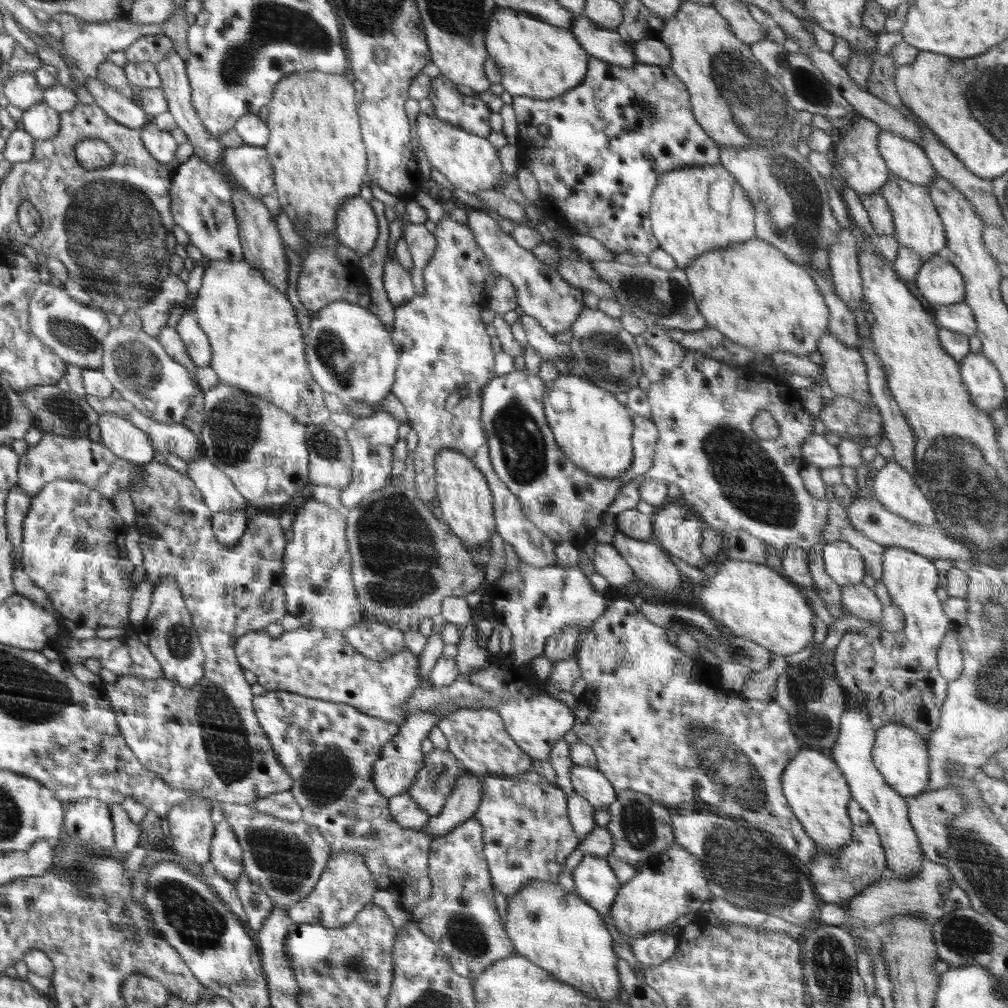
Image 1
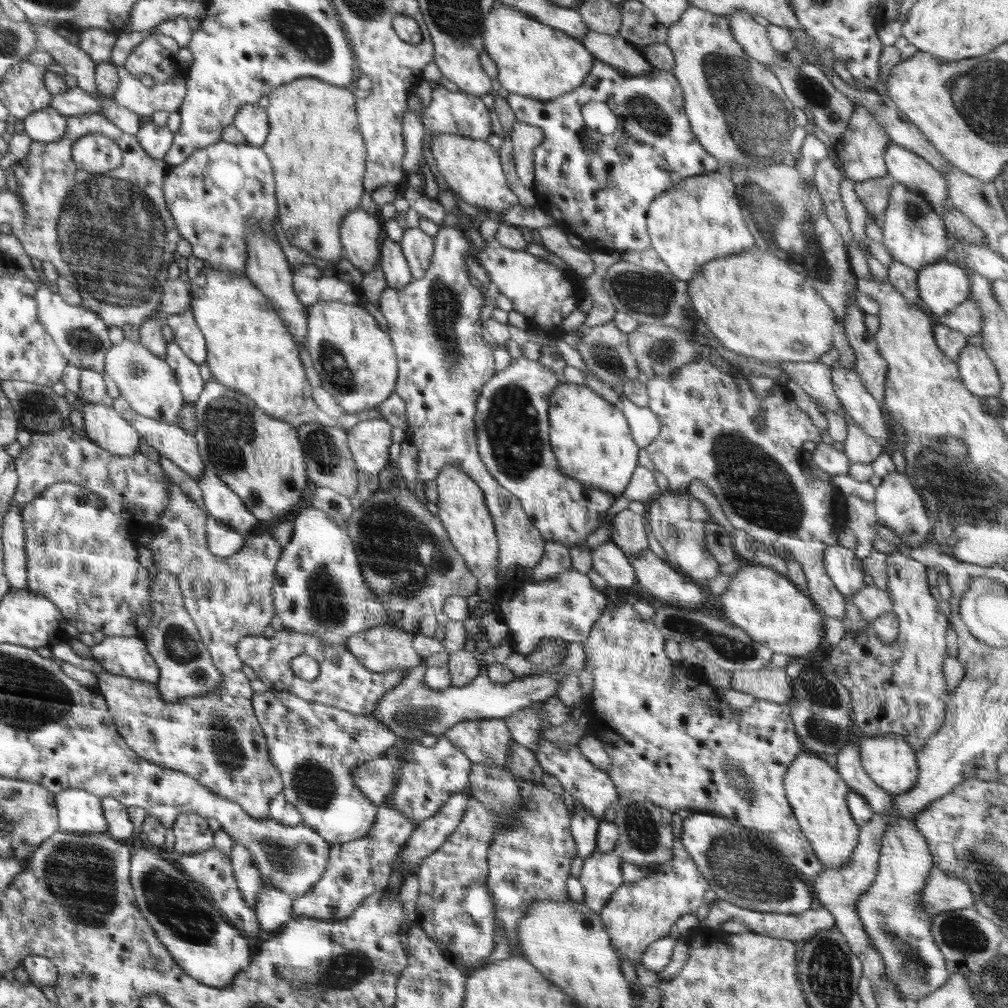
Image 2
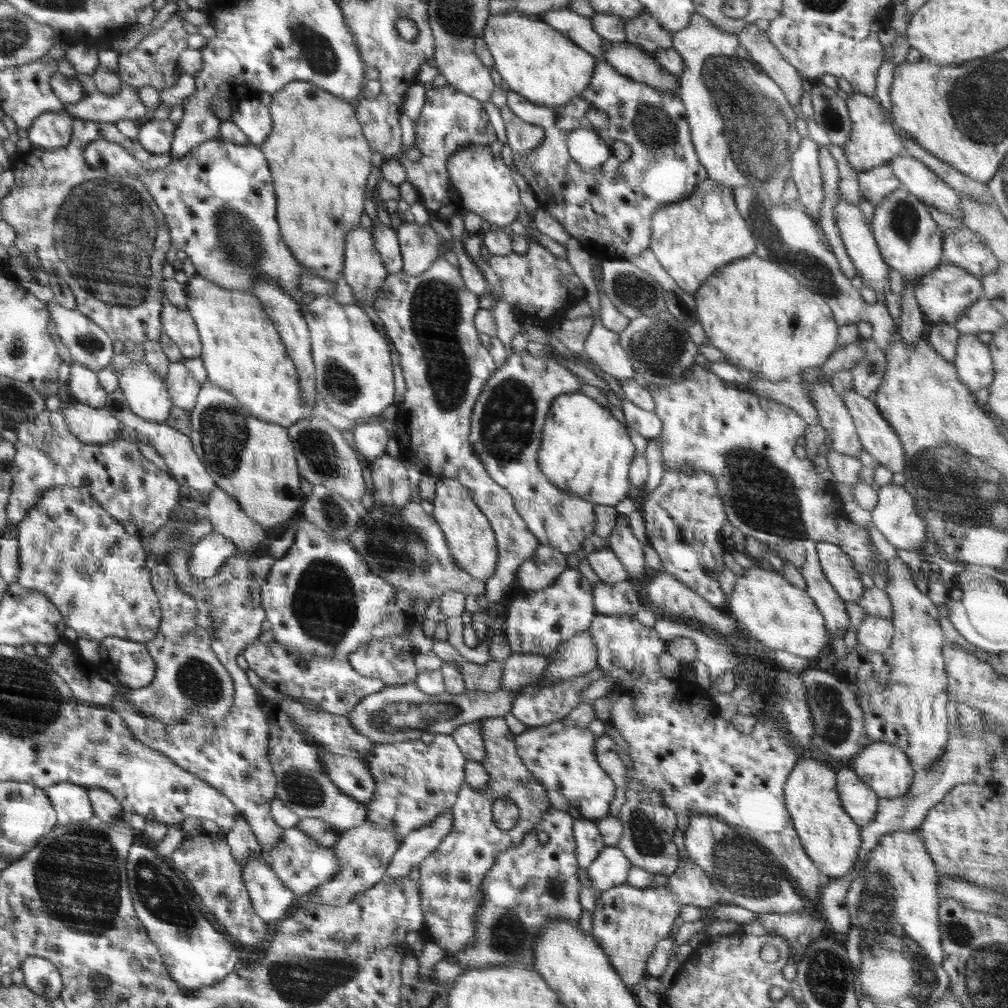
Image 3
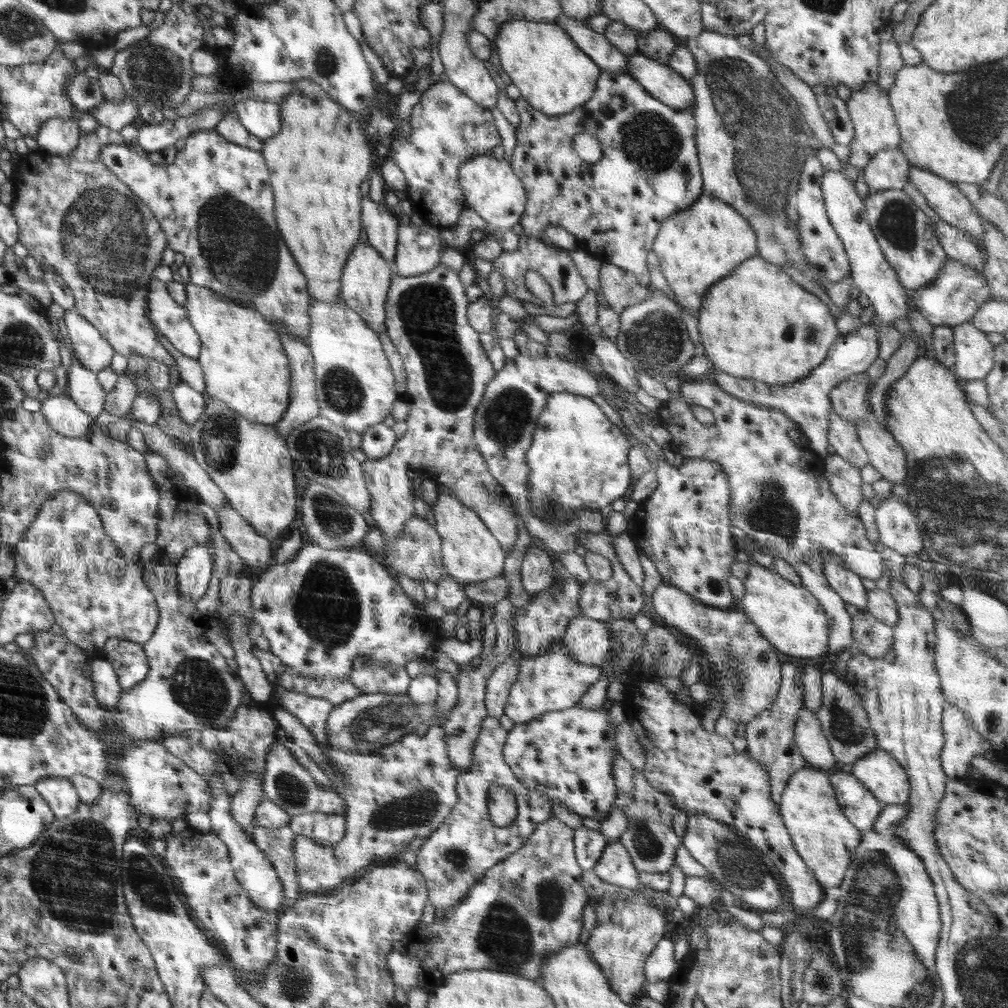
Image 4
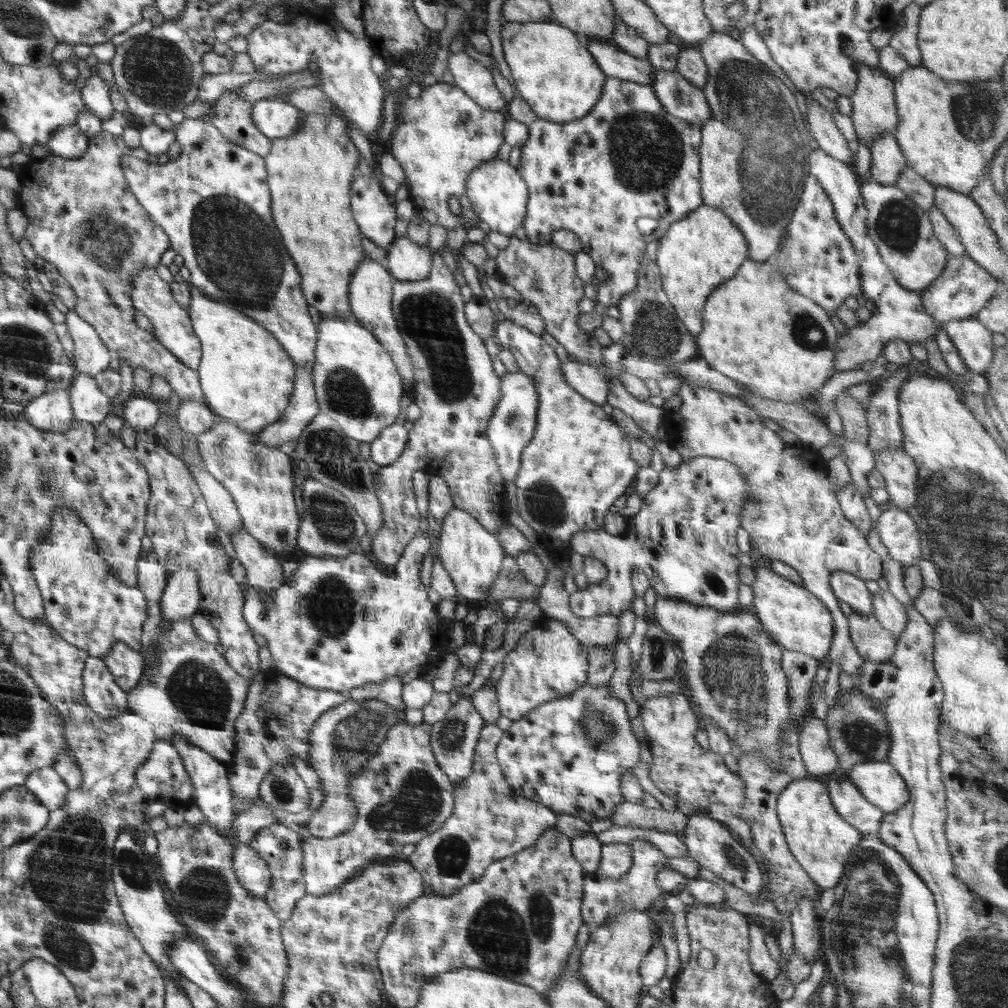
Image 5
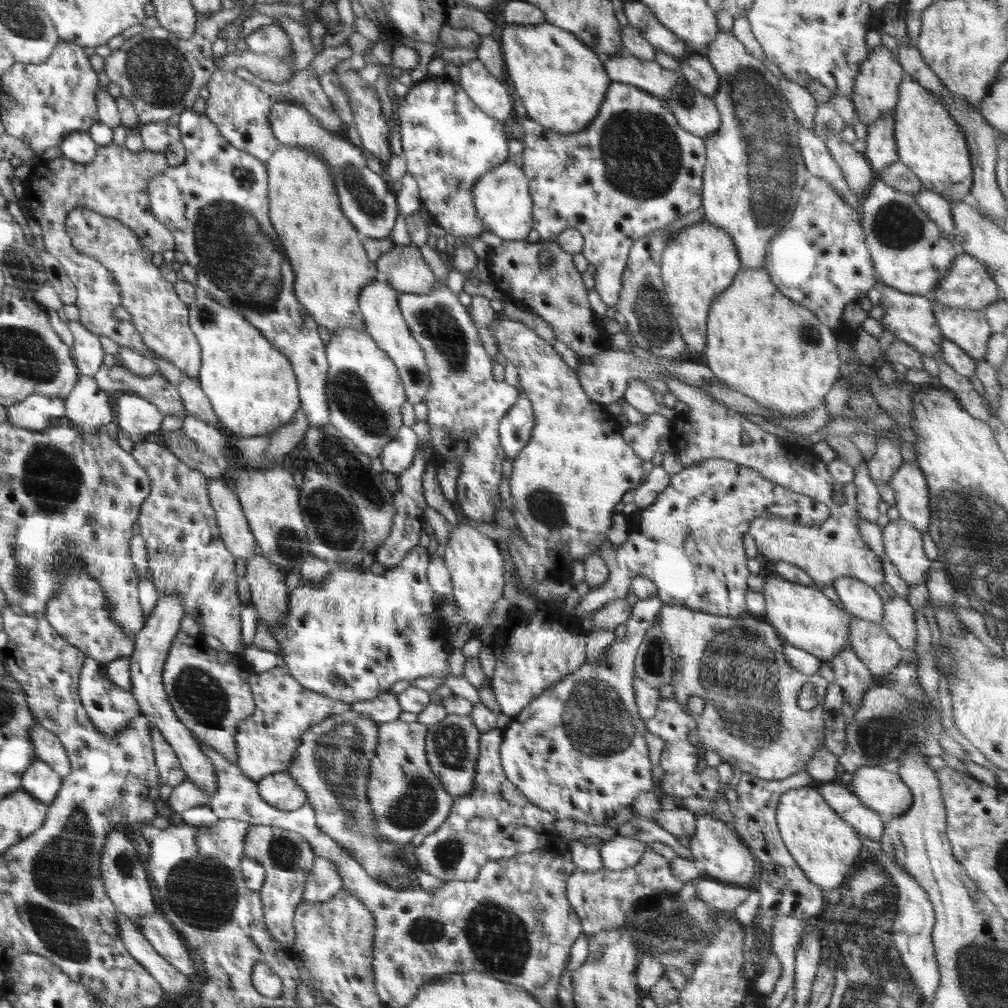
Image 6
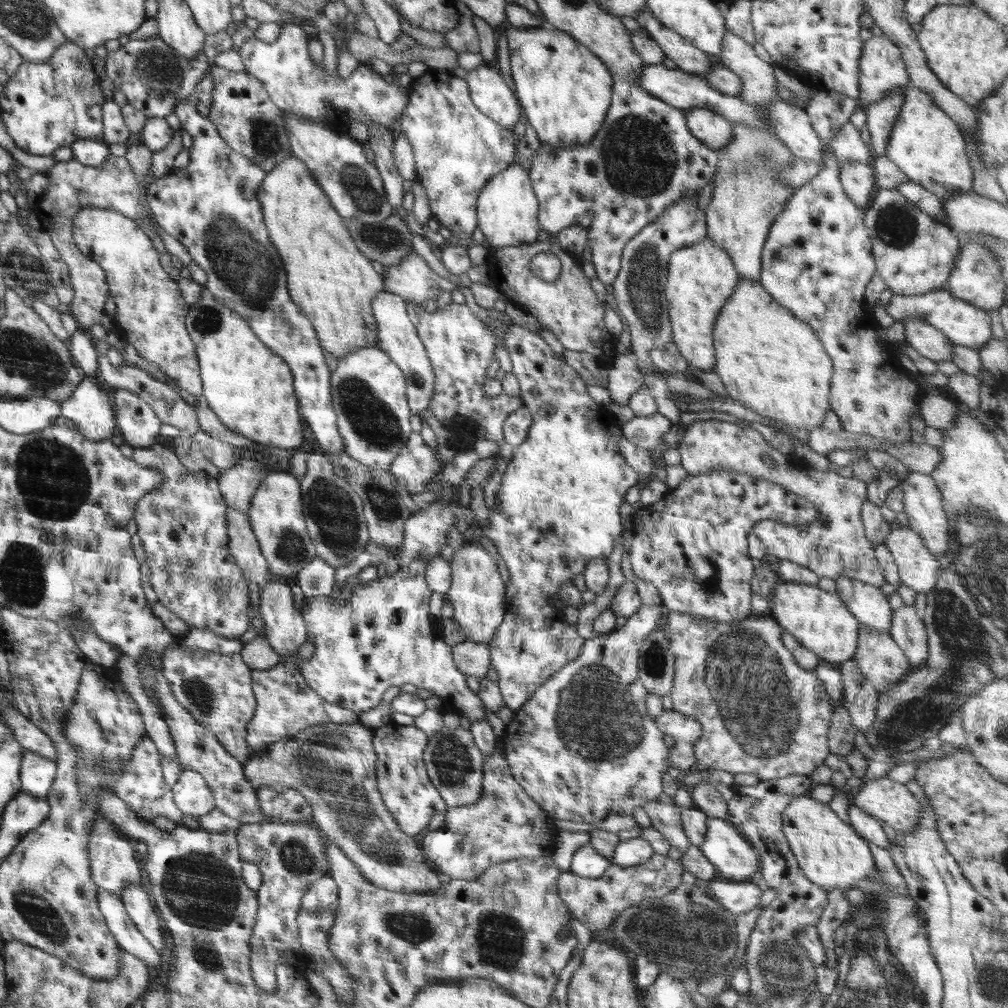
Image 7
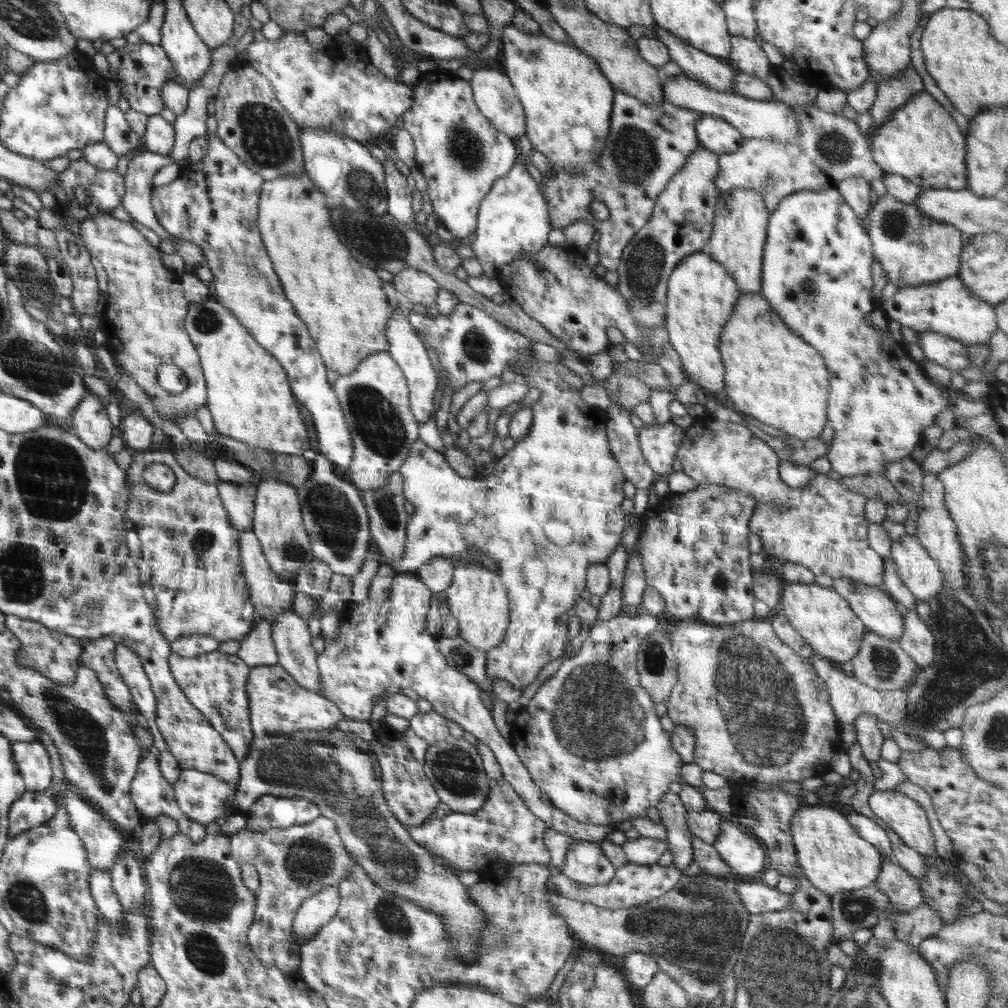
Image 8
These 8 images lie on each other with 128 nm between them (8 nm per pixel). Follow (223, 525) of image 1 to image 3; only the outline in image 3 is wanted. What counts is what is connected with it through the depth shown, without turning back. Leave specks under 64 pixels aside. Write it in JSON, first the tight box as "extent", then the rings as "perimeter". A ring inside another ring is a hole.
{"extent":[188,529,237,579],"perimeter":[[[212,529],[201,537],[192,548],[192,558],[188,569],[192,577],[206,579],[219,572],[225,562],[237,553],[236,545],[228,537]]]}

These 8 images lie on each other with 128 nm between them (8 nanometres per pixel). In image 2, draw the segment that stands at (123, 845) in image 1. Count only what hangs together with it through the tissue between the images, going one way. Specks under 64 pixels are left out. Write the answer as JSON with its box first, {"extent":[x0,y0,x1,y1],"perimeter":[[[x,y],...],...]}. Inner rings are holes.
{"extent":[100,797,134,844],"perimeter":[[[100,797],[104,818],[108,821],[108,834],[113,840],[130,844],[134,836],[134,823],[130,821],[127,808],[112,797]]]}

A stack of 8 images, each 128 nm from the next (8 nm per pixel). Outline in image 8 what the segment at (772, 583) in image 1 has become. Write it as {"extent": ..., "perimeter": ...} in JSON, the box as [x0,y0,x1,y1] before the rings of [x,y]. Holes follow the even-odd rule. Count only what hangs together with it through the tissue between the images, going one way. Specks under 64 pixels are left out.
{"extent":[778,582,867,665],"perimeter":[[[797,582],[786,584],[782,587],[781,593],[778,607],[815,653],[836,662],[837,665],[856,656],[867,629],[866,625],[856,616],[851,605],[832,587],[825,588],[816,582]]]}

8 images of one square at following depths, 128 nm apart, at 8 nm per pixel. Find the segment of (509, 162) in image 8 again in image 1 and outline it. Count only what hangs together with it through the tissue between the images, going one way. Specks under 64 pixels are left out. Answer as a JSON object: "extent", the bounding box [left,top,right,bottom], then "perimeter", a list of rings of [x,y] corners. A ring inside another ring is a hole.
{"extent":[427,74,492,138],"perimeter":[[[442,74],[432,79],[427,97],[432,100],[436,117],[452,125],[458,125],[458,127],[466,129],[470,133],[486,138],[492,131],[489,123],[491,110],[478,96],[467,96],[460,93],[456,89],[456,85],[455,82],[448,80]]]}

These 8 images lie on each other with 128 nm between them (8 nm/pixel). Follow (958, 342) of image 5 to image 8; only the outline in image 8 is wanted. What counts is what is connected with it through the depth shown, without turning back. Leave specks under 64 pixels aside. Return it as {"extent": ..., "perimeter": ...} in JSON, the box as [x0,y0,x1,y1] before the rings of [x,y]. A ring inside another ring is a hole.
{"extent":[879,275,998,346],"perimeter":[[[956,275],[932,284],[900,288],[892,298],[882,299],[879,305],[888,318],[900,322],[901,326],[908,326],[917,333],[939,332],[966,346],[985,344],[992,333],[998,329],[994,305],[974,296],[970,288],[966,288]]]}

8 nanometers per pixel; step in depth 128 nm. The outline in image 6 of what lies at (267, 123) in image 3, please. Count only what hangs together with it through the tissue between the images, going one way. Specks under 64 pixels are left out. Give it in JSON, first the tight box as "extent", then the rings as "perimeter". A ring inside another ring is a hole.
{"extent":[270,102,399,239],"perimeter":[[[272,102],[270,128],[280,144],[308,147],[311,152],[317,152],[330,165],[342,213],[360,234],[378,239],[390,236],[390,232],[394,230],[396,216],[399,214],[395,192],[384,177],[368,168],[356,145],[338,138],[334,131],[324,130],[319,120],[306,112],[304,105]]]}

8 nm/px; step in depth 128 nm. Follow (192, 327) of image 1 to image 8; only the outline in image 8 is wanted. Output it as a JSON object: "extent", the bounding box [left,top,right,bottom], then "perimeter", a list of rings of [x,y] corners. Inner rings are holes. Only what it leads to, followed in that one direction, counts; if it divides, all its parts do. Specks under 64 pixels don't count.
{"extent":[80,213,207,424],"perimeter":[[[99,213],[80,222],[80,237],[92,258],[96,258],[104,267],[108,278],[110,296],[101,311],[102,329],[106,335],[107,348],[117,363],[148,394],[156,411],[165,421],[175,424],[179,416],[196,415],[197,409],[207,402],[207,385],[194,343],[190,340],[185,328],[189,302],[184,298],[182,285],[176,284],[176,274],[162,263],[162,252],[150,245],[150,242],[132,225],[130,221],[122,221],[109,213]],[[164,364],[178,366],[185,376],[187,388],[179,394],[171,394],[158,383],[158,370]]]}

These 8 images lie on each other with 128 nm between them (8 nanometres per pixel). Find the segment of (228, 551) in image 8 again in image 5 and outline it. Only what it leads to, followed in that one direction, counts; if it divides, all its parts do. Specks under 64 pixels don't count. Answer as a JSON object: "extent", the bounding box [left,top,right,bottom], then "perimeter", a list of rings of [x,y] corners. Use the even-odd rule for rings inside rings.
{"extent":[136,442,260,683],"perimeter":[[[138,442],[136,452],[138,460],[149,473],[151,496],[145,526],[146,536],[152,541],[152,551],[156,553],[158,563],[168,571],[168,576],[179,570],[198,573],[200,603],[197,612],[204,614],[218,631],[226,662],[250,683],[256,674],[260,674],[259,646],[242,616],[244,586],[230,574],[230,558],[220,544],[217,526],[200,493],[198,482],[192,478],[187,464],[158,442]]]}

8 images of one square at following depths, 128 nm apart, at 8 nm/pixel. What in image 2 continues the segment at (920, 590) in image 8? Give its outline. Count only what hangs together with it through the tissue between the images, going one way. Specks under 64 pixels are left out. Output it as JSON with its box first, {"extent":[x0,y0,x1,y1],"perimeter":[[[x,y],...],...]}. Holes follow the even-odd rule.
{"extent":[875,470,932,546],"perimeter":[[[896,470],[882,477],[882,482],[875,488],[875,515],[877,520],[892,529],[900,536],[905,546],[920,546],[929,538],[932,530],[931,520],[928,518],[922,496],[912,488],[909,476]]]}

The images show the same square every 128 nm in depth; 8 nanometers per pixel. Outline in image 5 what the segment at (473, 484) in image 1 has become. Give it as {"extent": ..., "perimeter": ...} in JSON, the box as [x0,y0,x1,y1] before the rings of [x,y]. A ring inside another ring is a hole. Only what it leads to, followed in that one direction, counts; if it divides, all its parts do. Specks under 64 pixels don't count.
{"extent":[437,507,506,602],"perimeter":[[[454,507],[444,517],[437,548],[442,566],[456,585],[460,599],[465,602],[485,600],[506,555],[496,535],[484,528],[470,513]]]}

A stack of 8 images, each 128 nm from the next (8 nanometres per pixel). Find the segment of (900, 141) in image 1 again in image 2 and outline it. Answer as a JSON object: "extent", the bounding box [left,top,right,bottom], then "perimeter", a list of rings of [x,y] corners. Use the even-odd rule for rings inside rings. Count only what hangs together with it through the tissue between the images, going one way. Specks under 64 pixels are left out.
{"extent":[884,141,949,208],"perimeter":[[[888,141],[884,157],[888,174],[894,181],[921,194],[934,208],[947,208],[949,199],[946,179],[924,158],[894,141]]]}

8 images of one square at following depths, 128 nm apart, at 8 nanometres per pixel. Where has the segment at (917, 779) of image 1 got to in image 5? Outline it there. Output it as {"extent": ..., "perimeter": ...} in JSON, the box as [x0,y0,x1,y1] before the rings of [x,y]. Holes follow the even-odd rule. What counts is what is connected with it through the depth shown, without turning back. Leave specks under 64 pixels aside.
{"extent":[849,759,909,813],"perimeter":[[[886,759],[862,761],[849,774],[849,780],[860,789],[860,794],[885,813],[897,811],[909,799],[904,779]]]}

